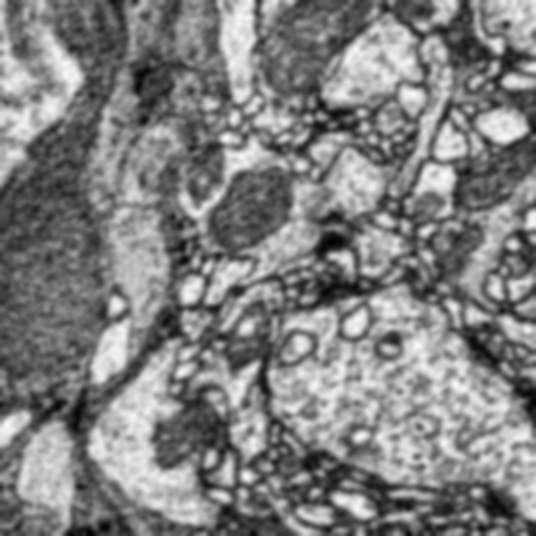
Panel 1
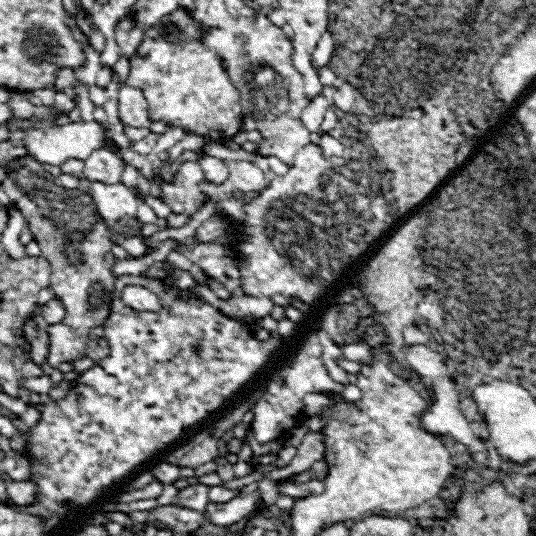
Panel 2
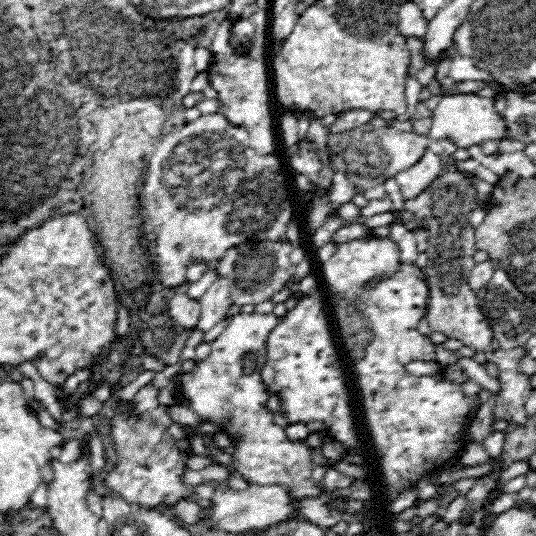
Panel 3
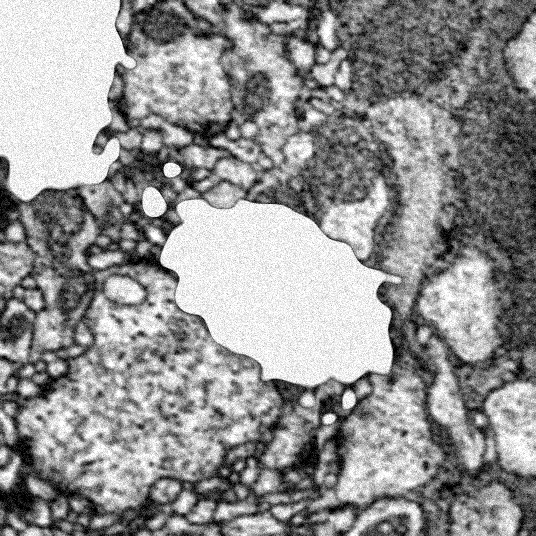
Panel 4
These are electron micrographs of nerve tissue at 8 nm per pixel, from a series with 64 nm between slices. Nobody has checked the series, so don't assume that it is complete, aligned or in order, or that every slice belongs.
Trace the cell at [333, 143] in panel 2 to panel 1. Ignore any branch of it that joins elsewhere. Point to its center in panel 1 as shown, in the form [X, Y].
[231, 138]

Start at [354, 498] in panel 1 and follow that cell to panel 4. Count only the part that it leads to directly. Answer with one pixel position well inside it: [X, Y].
[204, 513]

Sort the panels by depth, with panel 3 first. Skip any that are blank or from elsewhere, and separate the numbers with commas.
3, 4, 2, 1

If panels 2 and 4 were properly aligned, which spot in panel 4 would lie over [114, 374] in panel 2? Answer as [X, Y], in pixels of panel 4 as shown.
[96, 363]

